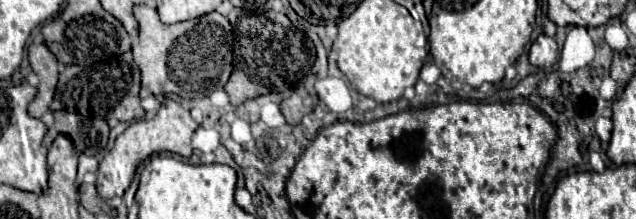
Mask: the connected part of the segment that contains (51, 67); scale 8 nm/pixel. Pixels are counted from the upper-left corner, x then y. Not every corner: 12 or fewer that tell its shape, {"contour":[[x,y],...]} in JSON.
{"contour":[[30,45],[28,57],[40,79],[28,113],[42,117],[56,83],[58,61],[46,45]]}

